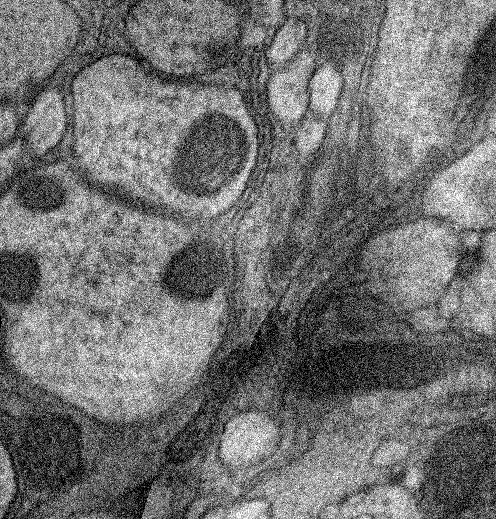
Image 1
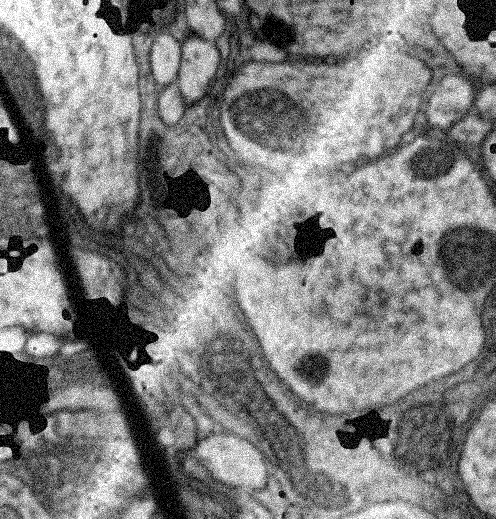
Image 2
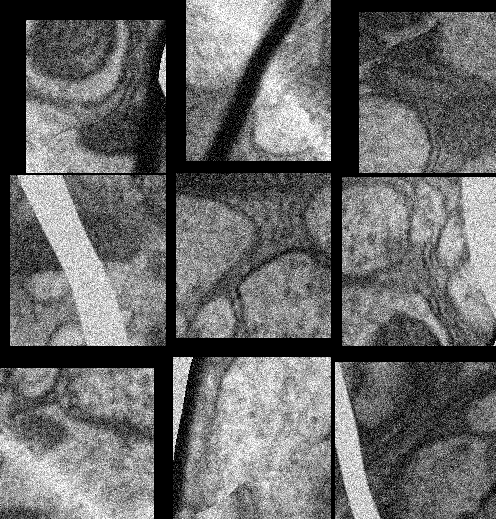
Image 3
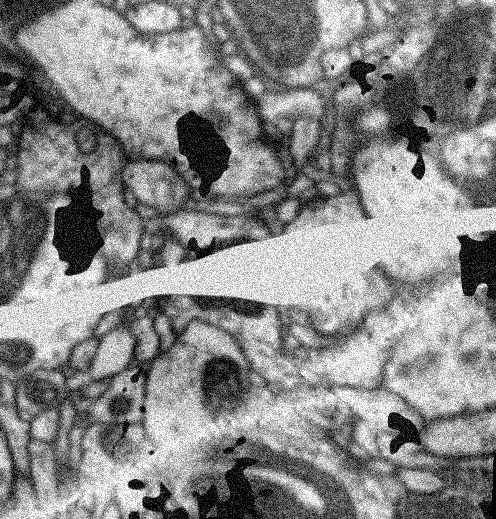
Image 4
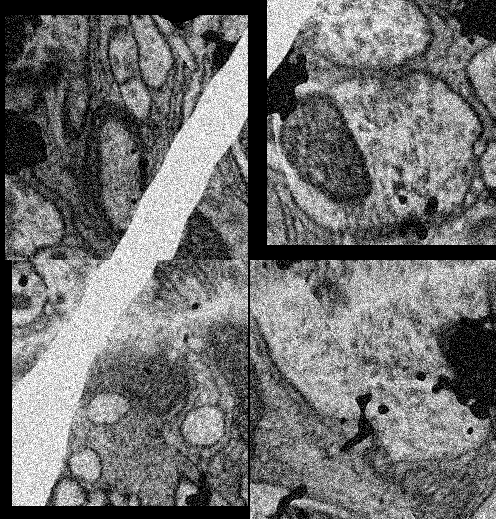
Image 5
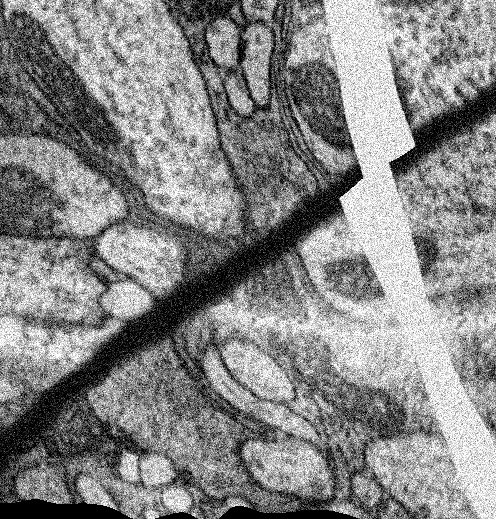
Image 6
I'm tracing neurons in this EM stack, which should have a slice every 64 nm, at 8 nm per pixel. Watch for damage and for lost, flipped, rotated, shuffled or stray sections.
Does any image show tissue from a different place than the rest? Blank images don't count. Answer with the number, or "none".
4

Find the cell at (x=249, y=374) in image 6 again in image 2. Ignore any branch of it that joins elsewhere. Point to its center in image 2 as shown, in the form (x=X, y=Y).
(x=230, y=458)

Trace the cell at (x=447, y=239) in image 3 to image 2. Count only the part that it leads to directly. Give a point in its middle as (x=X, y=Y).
(x=202, y=19)

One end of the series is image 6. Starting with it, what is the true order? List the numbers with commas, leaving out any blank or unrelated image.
6, 2, 1, 3, 5

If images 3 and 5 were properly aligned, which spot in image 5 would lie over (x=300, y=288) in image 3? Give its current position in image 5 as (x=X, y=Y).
(x=417, y=110)

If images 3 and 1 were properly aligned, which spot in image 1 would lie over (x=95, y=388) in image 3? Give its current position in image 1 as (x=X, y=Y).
(x=94, y=153)

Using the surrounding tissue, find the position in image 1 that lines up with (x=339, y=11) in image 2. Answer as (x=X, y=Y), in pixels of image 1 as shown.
(x=165, y=29)

